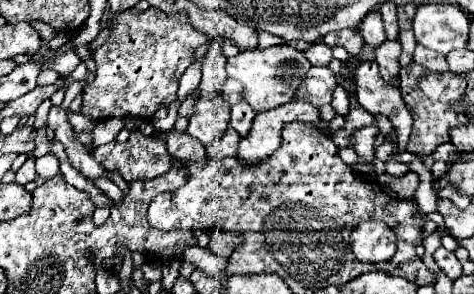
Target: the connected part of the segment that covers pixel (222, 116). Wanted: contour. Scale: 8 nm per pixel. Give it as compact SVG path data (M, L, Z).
M199 99L195 115L189 119L187 133L199 139L205 147L209 147L209 143L215 143L225 133L227 125L229 125L229 105L225 101L223 105L219 105L217 101Z

